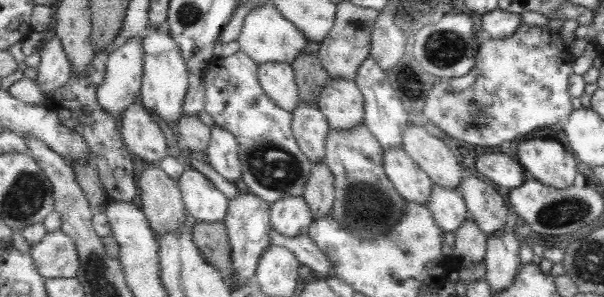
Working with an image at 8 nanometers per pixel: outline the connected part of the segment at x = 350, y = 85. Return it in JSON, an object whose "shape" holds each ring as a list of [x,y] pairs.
{"shape":[[[331,78],[323,90],[317,107],[327,116],[332,129],[348,130],[364,125],[366,102],[355,80]]]}

